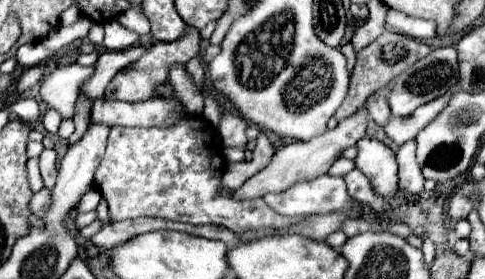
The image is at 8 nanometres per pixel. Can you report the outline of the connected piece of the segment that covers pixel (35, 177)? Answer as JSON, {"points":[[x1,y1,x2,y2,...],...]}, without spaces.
{"points":[[39,157,29,159,29,185,31,185,33,193,43,189,43,179,41,179,41,173,39,173]]}

